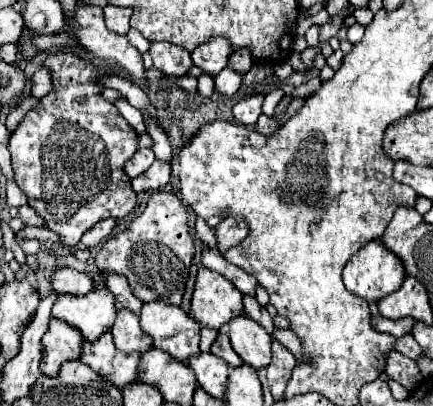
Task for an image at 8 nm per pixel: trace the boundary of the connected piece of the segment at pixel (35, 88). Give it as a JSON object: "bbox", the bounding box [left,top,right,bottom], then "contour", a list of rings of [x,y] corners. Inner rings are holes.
{"bbox":[32,67,52,97],"contour":[[[40,67],[32,77],[32,95],[44,97],[48,91],[52,91],[52,75],[46,67]]]}

